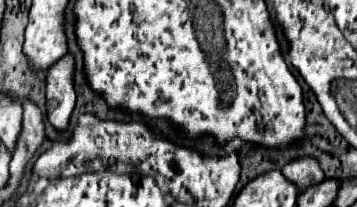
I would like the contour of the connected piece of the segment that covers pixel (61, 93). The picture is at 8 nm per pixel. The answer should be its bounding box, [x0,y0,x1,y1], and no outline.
[47,54,75,130]

